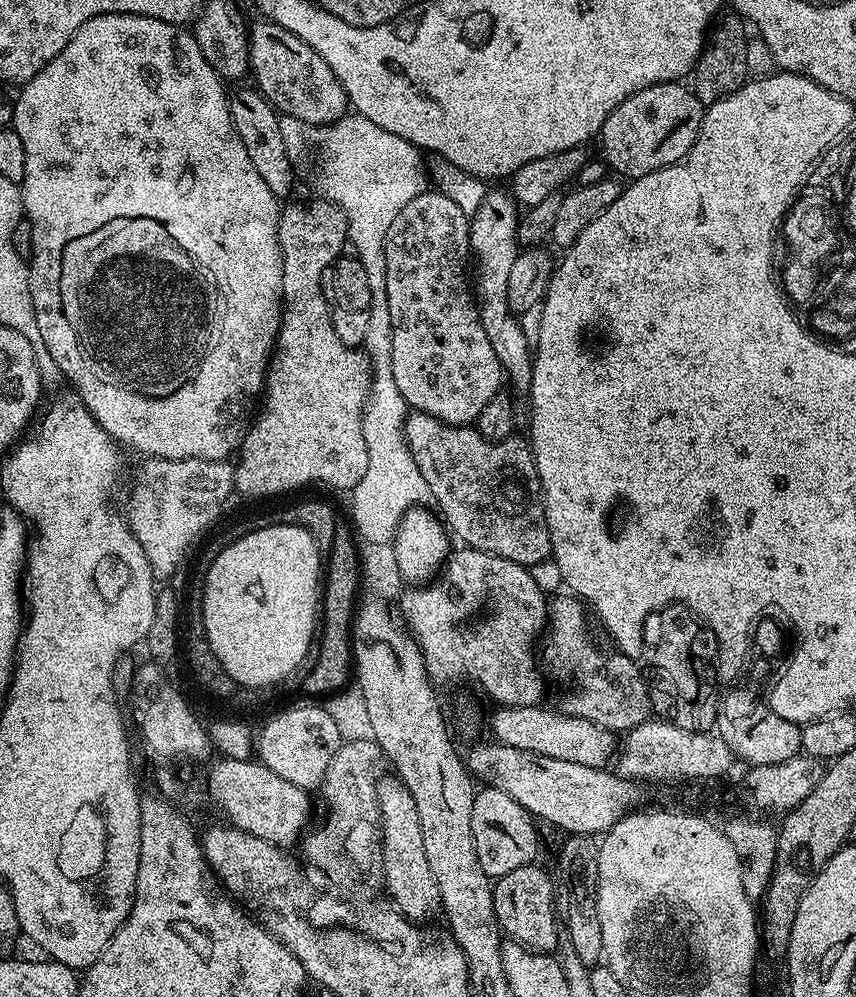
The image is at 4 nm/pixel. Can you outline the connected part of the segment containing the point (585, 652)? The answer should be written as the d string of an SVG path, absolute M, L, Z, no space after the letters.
M564 595L568 596L560 596L549 603L546 635L542 640L542 660L548 663L553 678L572 680L572 685L560 696L559 711L565 716L588 719L615 734L627 734L649 719L651 713L648 711L652 704L640 673L641 665L621 652L599 648L588 629L589 613L585 605L575 595Z

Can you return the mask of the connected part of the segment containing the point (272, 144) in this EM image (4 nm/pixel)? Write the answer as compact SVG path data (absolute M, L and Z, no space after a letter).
M255 86L231 89L228 92L228 105L234 130L238 130L242 138L242 146L246 146L246 154L250 154L250 162L254 162L258 175L265 180L266 186L270 186L272 193L277 198L284 198L284 195L291 190L296 176L292 173L294 162L290 154L286 154L286 142L282 142L281 113L264 99L260 89Z

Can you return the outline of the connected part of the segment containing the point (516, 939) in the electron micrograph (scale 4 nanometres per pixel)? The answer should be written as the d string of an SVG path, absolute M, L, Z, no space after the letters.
M533 862L526 866L518 866L518 870L510 870L510 874L499 877L492 889L494 898L494 914L500 924L501 933L511 943L521 944L532 952L552 954L557 951L562 939L562 932L556 929L558 924L558 900L552 893L553 877Z

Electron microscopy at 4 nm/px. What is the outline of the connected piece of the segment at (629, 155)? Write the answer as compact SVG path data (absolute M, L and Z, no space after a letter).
M671 80L646 86L623 100L600 127L598 141L604 147L603 159L613 173L621 172L616 174L628 176L629 181L676 164L694 146L704 110L705 105L687 83Z

